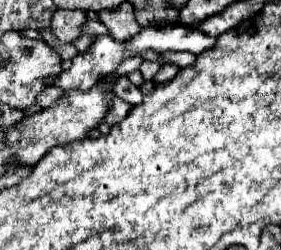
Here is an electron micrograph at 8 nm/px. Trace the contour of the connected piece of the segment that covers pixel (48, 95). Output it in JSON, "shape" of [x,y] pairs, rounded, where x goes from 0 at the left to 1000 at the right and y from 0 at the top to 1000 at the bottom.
{"shape":[[[171,344],[157,368],[142,368],[142,376],[135,376],[128,424],[135,424],[142,440],[178,432],[178,424],[192,424],[192,416],[221,392],[221,376],[228,376],[228,368],[221,368],[206,344]]]}

